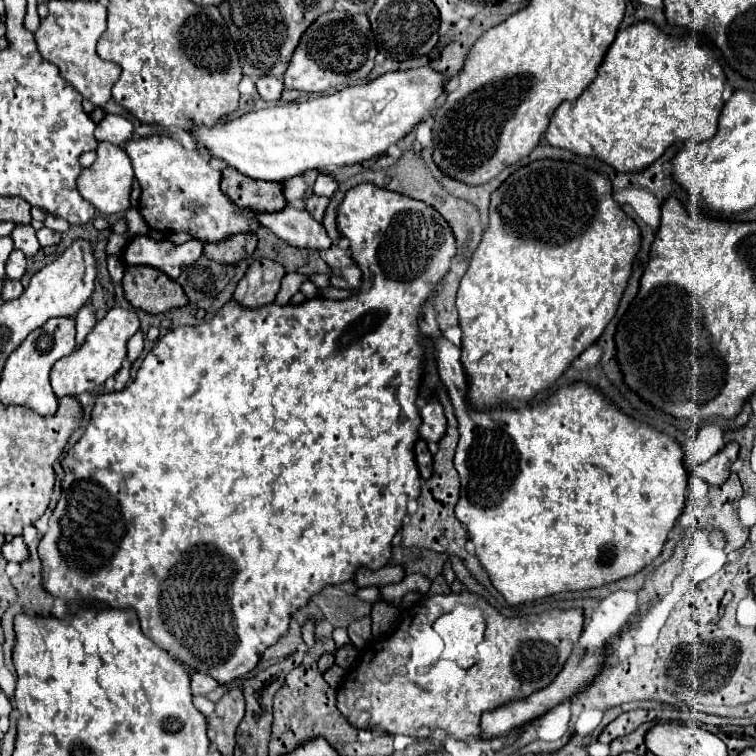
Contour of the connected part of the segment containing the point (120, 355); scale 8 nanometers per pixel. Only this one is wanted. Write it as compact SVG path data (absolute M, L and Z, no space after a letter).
M113 307L97 325L95 329L87 335L85 343L75 349L71 355L59 359L51 371L51 387L57 397L65 395L81 395L83 391L93 391L95 387L103 385L109 377L113 377L125 357L127 357L127 341L139 331L139 317L133 309L121 309Z

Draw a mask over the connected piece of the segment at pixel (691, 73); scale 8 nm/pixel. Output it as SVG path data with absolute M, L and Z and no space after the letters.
M649 21L635 23L617 31L597 71L597 79L591 81L591 87L577 101L567 101L555 111L543 137L553 147L573 151L581 157L595 157L621 173L637 173L659 159L675 141L707 141L715 135L723 109L723 85L725 75L711 47L699 45L689 37L669 37Z

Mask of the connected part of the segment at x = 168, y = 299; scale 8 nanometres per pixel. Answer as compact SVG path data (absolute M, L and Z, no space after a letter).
M125 267L123 291L133 307L147 313L163 313L173 307L187 305L181 285L155 267Z

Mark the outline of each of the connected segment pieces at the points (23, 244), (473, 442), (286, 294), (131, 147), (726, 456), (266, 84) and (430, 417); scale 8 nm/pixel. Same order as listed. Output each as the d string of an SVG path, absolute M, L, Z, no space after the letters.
M15 225L13 233L11 233L11 239L13 239L15 249L23 251L25 257L31 257L41 249L41 245L35 237L35 229L31 225Z
M443 335L439 339L433 339L433 349L437 353L437 369L439 377L447 387L447 393L451 397L451 403L455 405L455 415L459 421L459 445L455 453L455 469L461 477L461 497L455 507L455 517L467 527L469 541L475 545L475 557L479 559L481 567L487 571L489 581L493 587L503 595L503 599L509 605L521 605L535 599L543 599L555 593L565 591L583 591L591 587L601 587L625 577L631 577L645 569L663 549L663 543L667 541L669 531L675 527L677 517L681 515L685 507L687 497L687 471L683 467L683 447L677 445L667 435L651 429L649 425L643 425L627 415L623 415L615 405L611 405L597 389L585 385L585 383L573 383L561 387L557 393L549 397L547 405L525 405L521 409L493 409L493 411L471 411L467 407L467 379L463 373L463 365L459 361L461 349L455 347L451 341L447 341Z
M285 273L283 277L283 283L281 283L281 291L277 295L277 303L279 305L287 305L289 299L299 291L301 283L309 281L307 275L301 275L301 273Z
M151 135L141 139L131 139L125 143L125 151L131 159L133 171L137 181L141 183L141 205L139 213L143 215L149 229L159 233L171 233L171 231L185 231L191 233L193 239L199 239L203 243L217 243L227 239L229 235L237 233L255 233L261 225L257 221L257 213L251 209L243 209L235 205L223 191L221 191L221 171L213 169L207 159L203 159L197 151L187 151L181 143L167 135Z
M729 443L717 455L713 455L709 461L697 465L693 475L697 475L699 479L703 479L709 485L723 485L729 477L731 463L737 459L737 453L739 453L739 445Z
M261 77L257 79L257 91L265 101L279 101L283 93L283 81L277 77Z
M431 397L431 401L421 407L421 427L419 427L419 435L425 439L425 441L439 441L445 433L445 415L443 415L443 407L439 403L437 397Z

